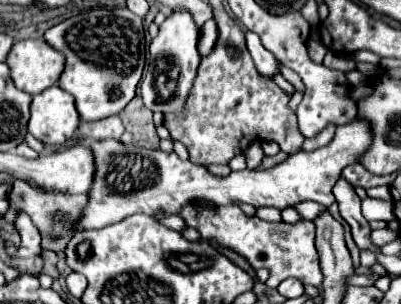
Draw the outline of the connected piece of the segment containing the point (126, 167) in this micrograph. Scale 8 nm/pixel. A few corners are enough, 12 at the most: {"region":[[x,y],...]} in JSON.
{"region":[[361,119],[273,169],[227,177],[175,153],[93,141],[95,183],[77,227],[133,213],[335,203],[371,143]]}

